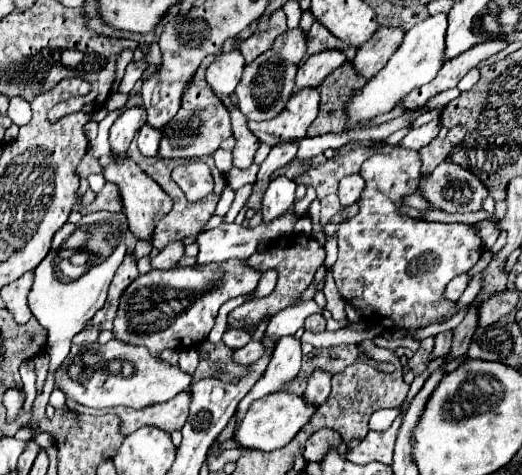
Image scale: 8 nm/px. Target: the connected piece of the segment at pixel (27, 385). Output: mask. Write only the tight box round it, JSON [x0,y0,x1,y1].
[19,359,37,411]

